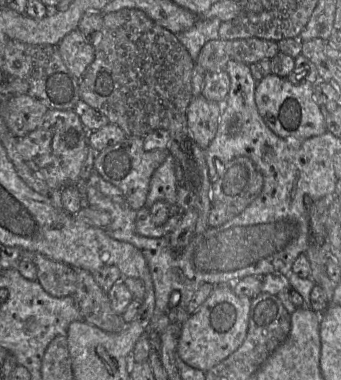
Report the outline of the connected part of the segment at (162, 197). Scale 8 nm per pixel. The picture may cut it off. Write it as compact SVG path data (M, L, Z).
M171 154L167 155L151 177L145 202L145 207L148 208L149 212L151 206L157 201L165 201L171 206L177 205L175 163Z

